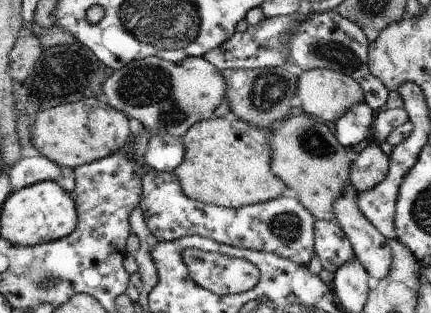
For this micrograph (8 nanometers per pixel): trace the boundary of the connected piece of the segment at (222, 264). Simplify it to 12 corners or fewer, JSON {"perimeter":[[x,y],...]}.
{"perimeter":[[200,249],[183,263],[197,285],[218,296],[242,294],[251,265]]}

